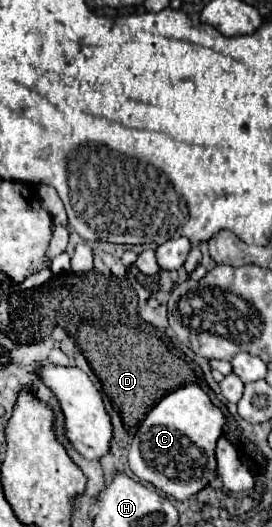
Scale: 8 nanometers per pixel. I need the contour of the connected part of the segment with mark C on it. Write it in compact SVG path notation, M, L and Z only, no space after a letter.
M183 385L167 393L145 417L129 449L129 469L177 501L187 501L215 479L215 443L225 417L199 385Z

